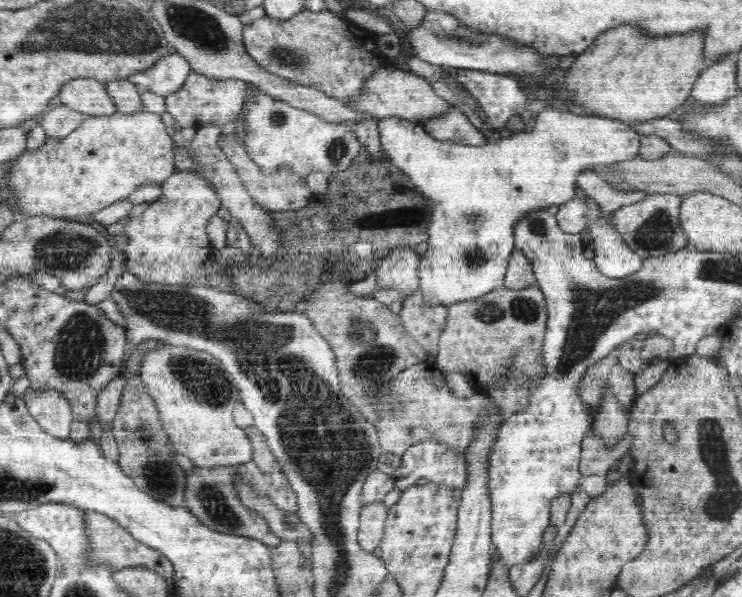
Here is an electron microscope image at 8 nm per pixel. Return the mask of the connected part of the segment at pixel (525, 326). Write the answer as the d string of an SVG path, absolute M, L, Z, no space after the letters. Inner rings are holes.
M530 285L523 289L502 288L488 292L476 300L450 304L445 327L439 338L434 365L444 374L460 372L469 378L472 388L489 395L508 418L530 404L530 388L534 378L542 378L546 367L542 360L542 344L548 311L542 289ZM514 363L512 381L500 381L503 371Z

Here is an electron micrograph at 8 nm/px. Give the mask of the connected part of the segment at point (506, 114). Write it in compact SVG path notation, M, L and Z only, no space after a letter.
M458 69L457 80L476 99L486 113L485 126L504 132L510 116L520 115L528 94L519 86L519 78L490 72Z

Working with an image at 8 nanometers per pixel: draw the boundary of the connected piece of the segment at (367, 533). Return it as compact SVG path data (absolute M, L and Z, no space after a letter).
M372 502L372 504L361 504L358 543L360 547L371 554L382 540L384 532L384 522L388 516L388 508L382 502Z

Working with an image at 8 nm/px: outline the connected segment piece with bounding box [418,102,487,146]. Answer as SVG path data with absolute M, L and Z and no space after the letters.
M448 102L448 110L440 116L430 116L430 118L422 118L418 124L422 124L425 131L432 135L434 139L439 141L454 141L463 145L482 146L487 142L486 137L481 131L474 127L464 113L455 105Z

